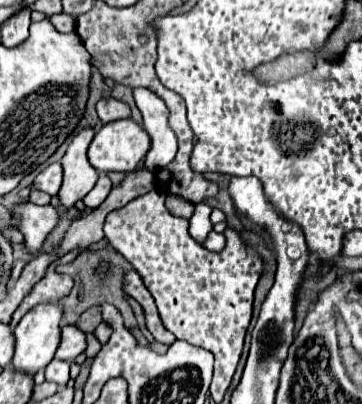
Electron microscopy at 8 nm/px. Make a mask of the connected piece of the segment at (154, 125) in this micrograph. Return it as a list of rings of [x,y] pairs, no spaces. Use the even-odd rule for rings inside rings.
[[[145,87],[135,89],[133,97],[143,115],[145,131],[151,139],[145,165],[151,172],[157,171],[166,167],[175,158],[178,150],[178,144],[173,144],[171,140],[170,127],[168,128],[167,124],[167,107],[161,97],[157,97],[151,89]]]

